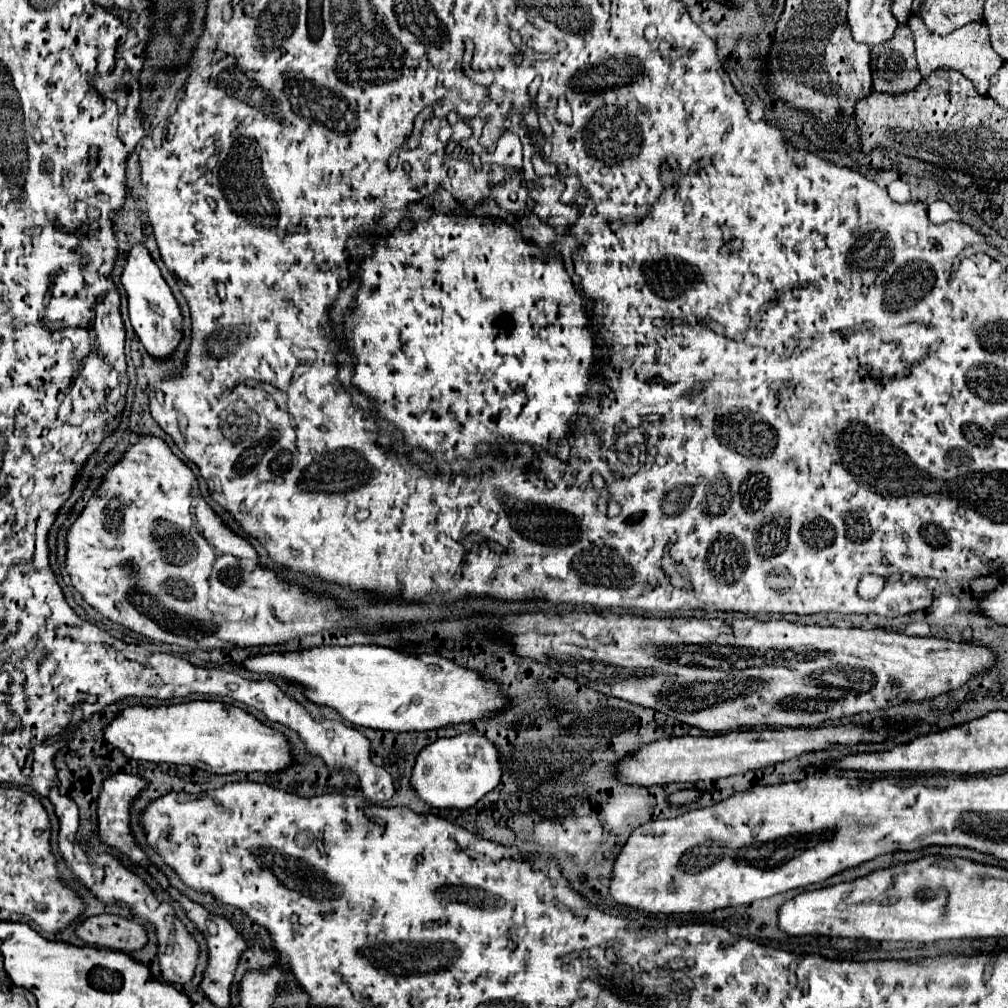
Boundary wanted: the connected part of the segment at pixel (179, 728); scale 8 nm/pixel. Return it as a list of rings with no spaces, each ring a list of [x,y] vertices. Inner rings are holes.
[[[192,701],[162,707],[128,707],[104,729],[108,743],[138,761],[190,765],[208,773],[262,771],[278,773],[294,765],[284,733],[260,723],[254,715],[218,701]]]

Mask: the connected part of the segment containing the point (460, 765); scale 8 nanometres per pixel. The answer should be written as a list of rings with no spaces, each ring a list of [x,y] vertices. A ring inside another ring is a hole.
[[[462,733],[450,739],[438,739],[424,747],[412,771],[412,785],[422,801],[436,809],[468,809],[490,793],[502,777],[498,747],[476,733]]]

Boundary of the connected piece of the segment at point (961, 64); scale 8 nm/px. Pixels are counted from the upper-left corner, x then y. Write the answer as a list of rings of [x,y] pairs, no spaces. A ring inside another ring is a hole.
[[[912,15],[908,19],[908,25],[910,25],[914,39],[916,39],[916,57],[918,57],[918,69],[922,73],[922,77],[930,75],[932,71],[936,71],[940,67],[956,69],[974,83],[974,87],[980,95],[986,95],[988,79],[990,79],[990,75],[994,75],[1002,67],[1004,59],[990,47],[988,27],[984,23],[968,23],[968,25],[960,27],[960,29],[956,29],[944,37],[934,35],[918,15]]]

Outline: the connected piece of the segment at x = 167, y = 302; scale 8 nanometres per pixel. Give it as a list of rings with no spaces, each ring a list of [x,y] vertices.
[[[144,245],[132,247],[124,273],[122,273],[122,285],[128,293],[132,327],[136,331],[136,335],[140,337],[144,349],[148,351],[148,355],[152,359],[170,359],[184,335],[182,313],[180,313],[180,307],[178,307],[168,283],[162,279],[158,265],[152,261],[152,257],[148,255]]]

